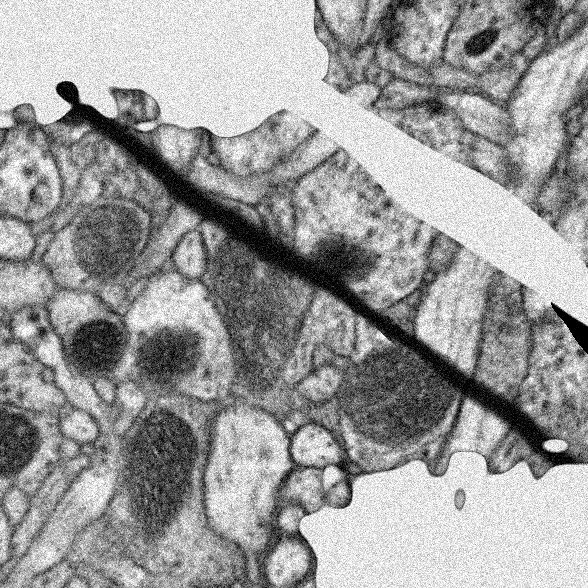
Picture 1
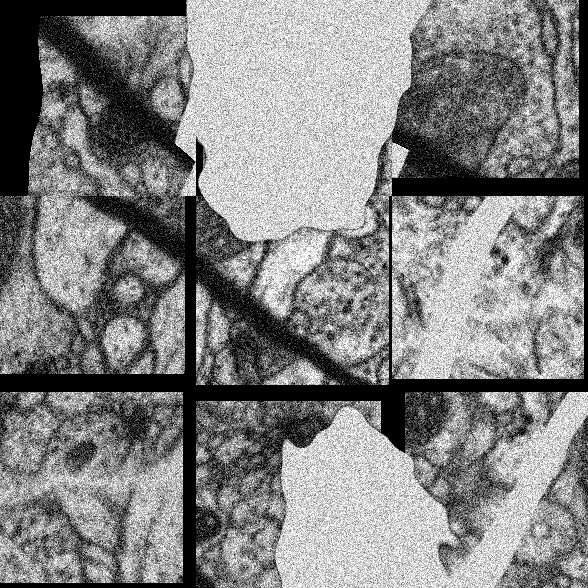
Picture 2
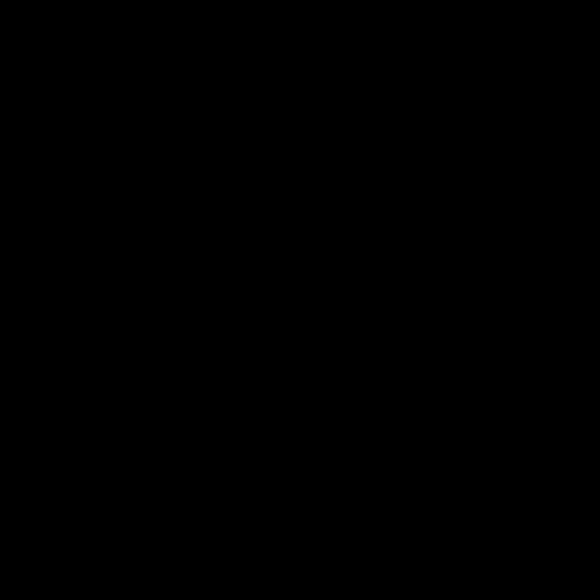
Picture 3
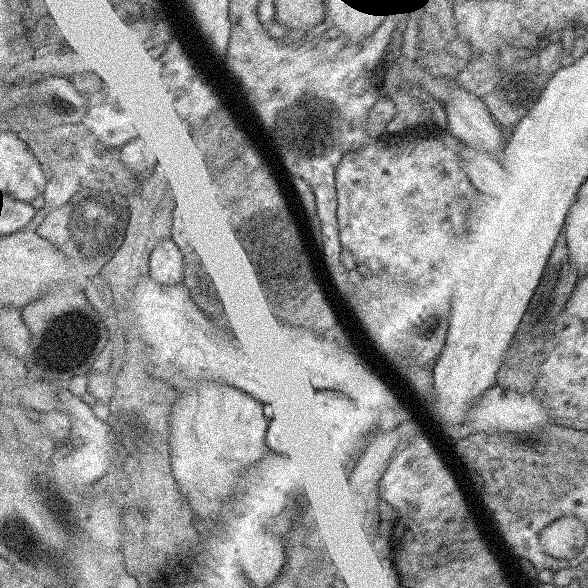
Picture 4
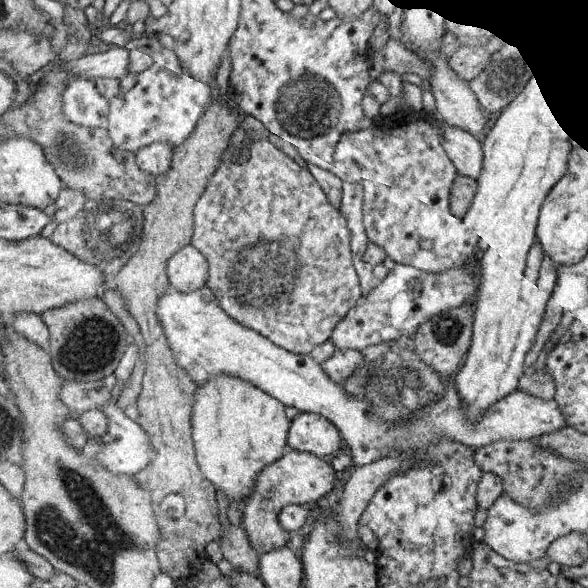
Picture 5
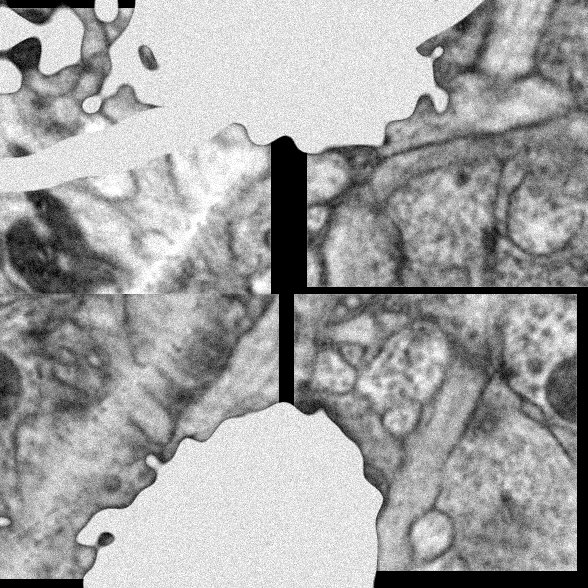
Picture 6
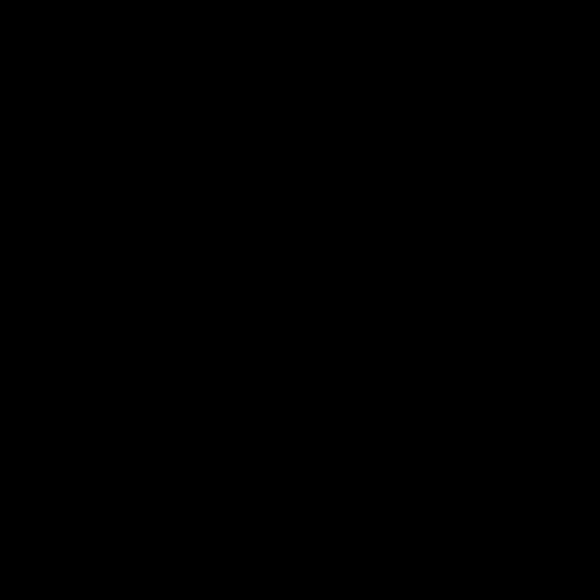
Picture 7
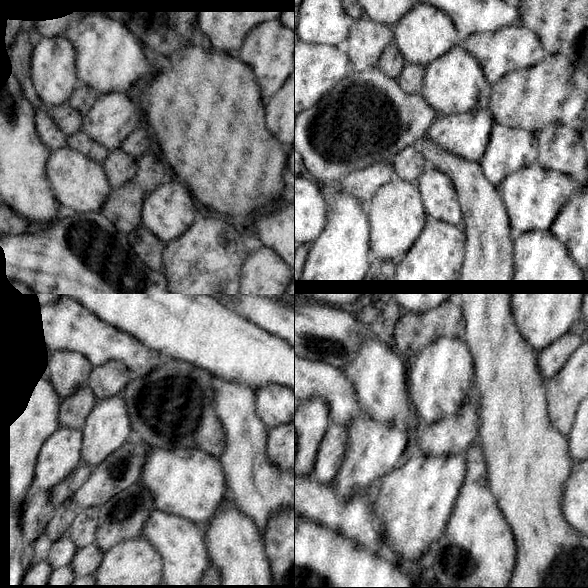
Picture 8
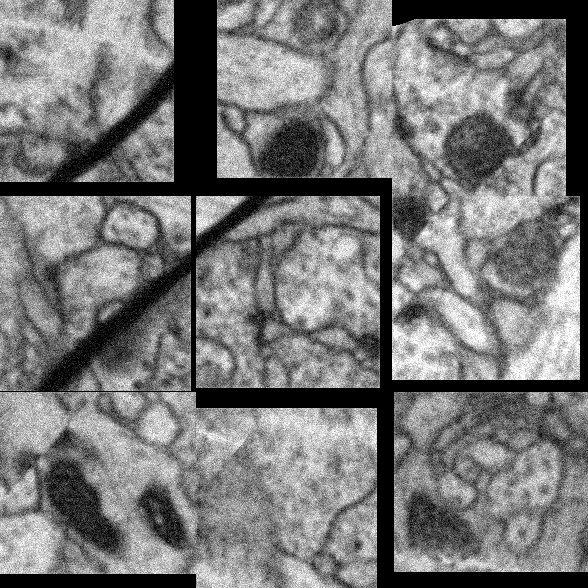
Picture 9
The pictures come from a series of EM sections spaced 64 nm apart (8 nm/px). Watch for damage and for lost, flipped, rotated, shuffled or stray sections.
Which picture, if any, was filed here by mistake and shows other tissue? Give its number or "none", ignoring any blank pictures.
8

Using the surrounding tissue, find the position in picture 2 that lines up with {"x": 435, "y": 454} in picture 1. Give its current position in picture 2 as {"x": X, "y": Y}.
{"x": 243, "y": 281}

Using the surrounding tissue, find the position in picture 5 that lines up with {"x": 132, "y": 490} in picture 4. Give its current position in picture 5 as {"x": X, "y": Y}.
{"x": 161, "y": 487}

